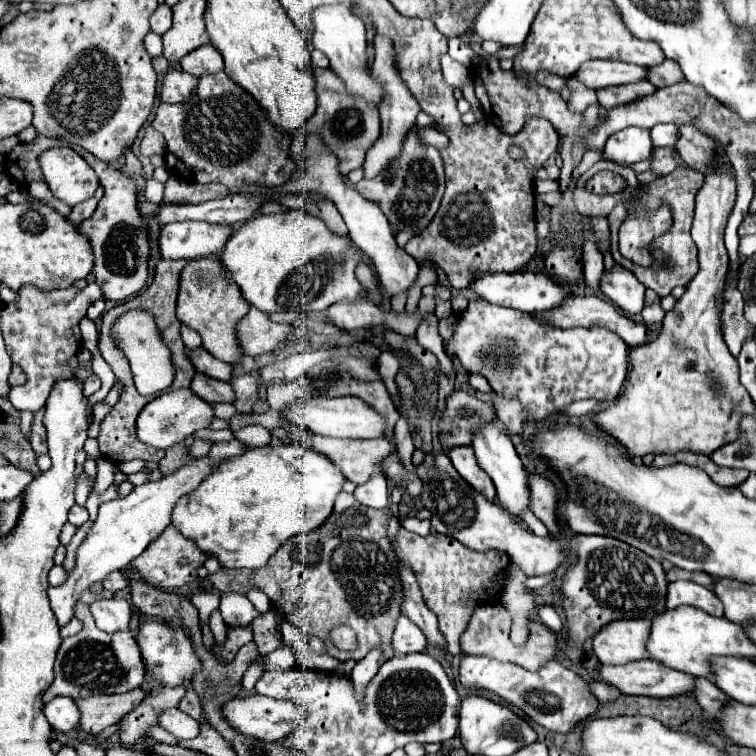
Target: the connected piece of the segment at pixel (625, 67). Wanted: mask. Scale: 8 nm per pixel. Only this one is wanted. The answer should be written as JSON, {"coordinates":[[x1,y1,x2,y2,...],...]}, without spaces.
{"coordinates":[[589,60,579,68,575,78,587,84,589,88,599,90,607,86,641,82,647,78,647,68,615,60]]}

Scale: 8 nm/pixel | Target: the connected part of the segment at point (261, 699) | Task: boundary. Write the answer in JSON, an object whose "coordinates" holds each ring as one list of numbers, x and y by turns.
{"coordinates":[[251,694,251,696,241,696,223,706,223,716,231,720,233,728,243,732,245,736,259,738,265,742,279,742,283,740,289,732,293,732,297,726,303,724,303,710,301,706,289,702,289,700,275,700,267,698,261,694]]}

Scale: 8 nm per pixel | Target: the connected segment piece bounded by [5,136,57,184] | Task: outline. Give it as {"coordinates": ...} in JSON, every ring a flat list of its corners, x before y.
{"coordinates":[[37,136,31,144,17,144,13,152,5,158,5,170,11,178,15,178,19,184,29,184,31,180,41,180,41,168,39,168,39,154,47,148,53,148,57,140,47,136]]}

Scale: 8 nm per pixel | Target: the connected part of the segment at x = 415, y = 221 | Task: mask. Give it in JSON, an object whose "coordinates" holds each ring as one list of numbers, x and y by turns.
{"coordinates":[[413,126,409,130,403,154,399,156,399,160,395,160,395,164,391,164,391,168,387,168,387,172,383,172,383,176,377,176,375,180,361,180,355,184,357,192,363,198,379,202,387,220,397,226,399,246,405,246,407,240,417,234,417,230,425,228,431,222,445,192,445,172,441,154,437,148,421,142,419,130,419,126]]}

